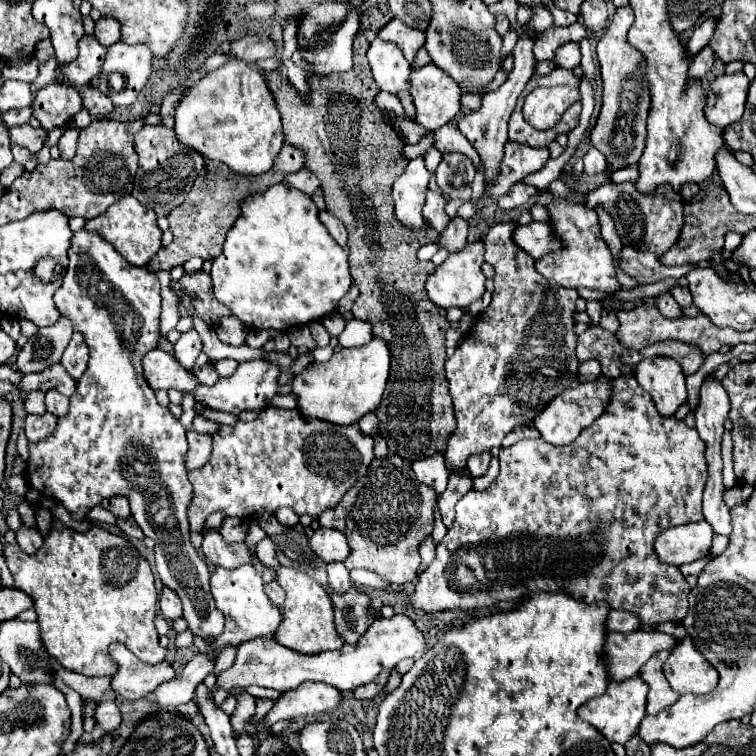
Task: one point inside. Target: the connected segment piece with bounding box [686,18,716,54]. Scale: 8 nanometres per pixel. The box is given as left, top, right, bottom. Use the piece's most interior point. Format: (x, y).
(702, 34)

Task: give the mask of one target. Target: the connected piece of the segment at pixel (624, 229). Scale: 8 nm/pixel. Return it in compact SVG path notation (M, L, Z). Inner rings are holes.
M608 182L588 194L588 204L592 208L602 206L612 216L624 246L632 246L640 252L652 252L656 256L662 256L676 244L684 226L684 200L676 192L670 192L668 196L640 196L632 182Z

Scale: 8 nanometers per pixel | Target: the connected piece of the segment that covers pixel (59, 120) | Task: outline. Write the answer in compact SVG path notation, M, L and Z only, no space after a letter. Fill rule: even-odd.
M52 82L42 88L32 98L32 116L42 124L44 130L60 128L70 116L80 112L82 96L76 88Z

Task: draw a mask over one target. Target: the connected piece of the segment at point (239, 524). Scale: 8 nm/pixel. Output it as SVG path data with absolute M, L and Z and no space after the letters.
M226 518L220 526L220 534L224 538L224 542L228 544L236 544L242 542L246 536L246 528L248 528L250 520L240 520L240 518Z

